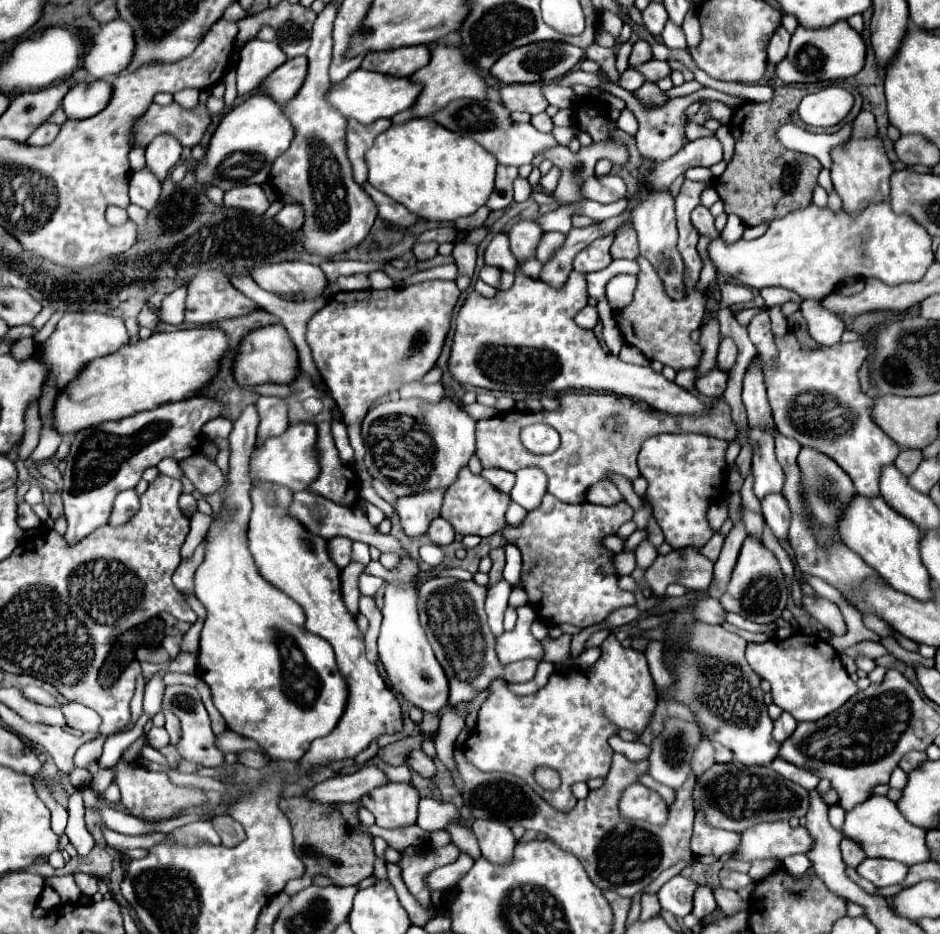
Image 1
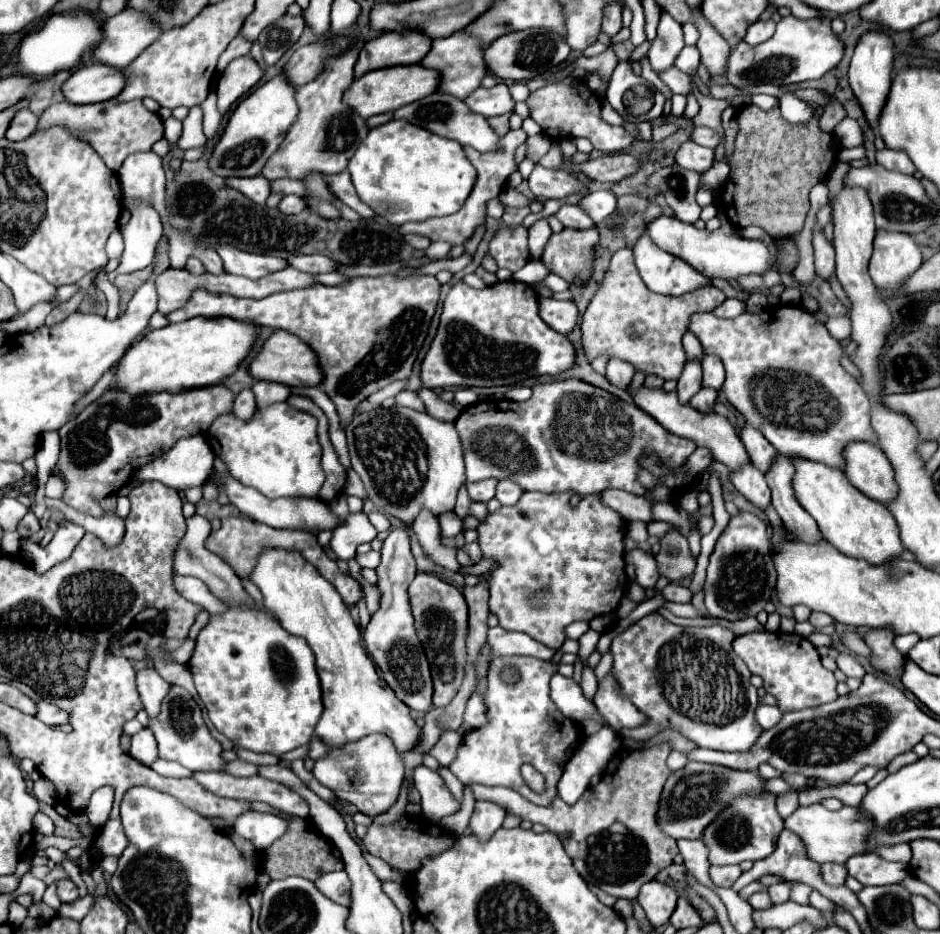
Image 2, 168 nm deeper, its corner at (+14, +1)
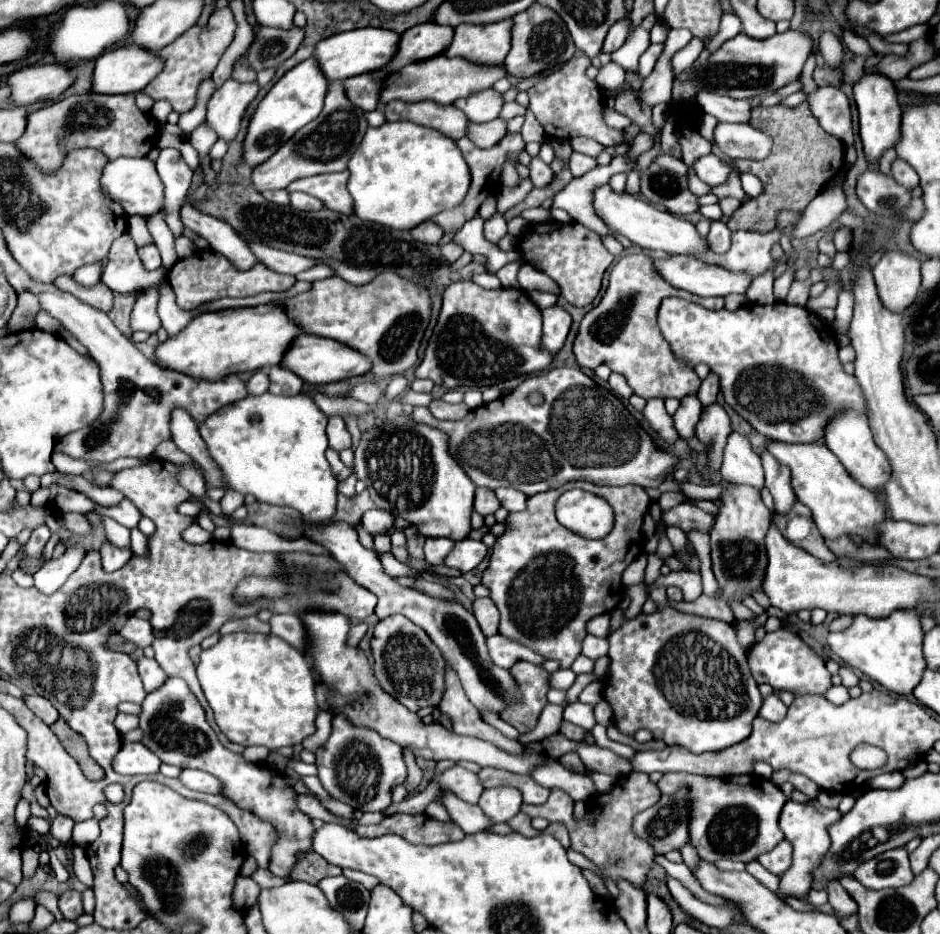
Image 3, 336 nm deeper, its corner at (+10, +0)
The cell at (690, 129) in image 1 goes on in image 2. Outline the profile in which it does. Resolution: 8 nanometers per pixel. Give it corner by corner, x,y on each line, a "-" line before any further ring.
696,127
696,129
692,131
692,141
698,143
698,145
716,149
716,147
722,143
722,135
718,135
718,133
716,133
714,129
710,129
710,127

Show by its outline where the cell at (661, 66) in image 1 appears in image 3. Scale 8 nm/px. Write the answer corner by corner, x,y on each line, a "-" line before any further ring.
700,90
694,98
702,112
712,114
720,122
750,122
750,100
732,100
706,90

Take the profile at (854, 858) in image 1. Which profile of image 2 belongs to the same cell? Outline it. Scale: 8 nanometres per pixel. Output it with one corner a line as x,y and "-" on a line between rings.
824,863
824,865
820,867
820,871
822,871
822,877
824,877
824,883
834,885
834,887
844,885
846,875
848,875
844,865
834,865
834,863

